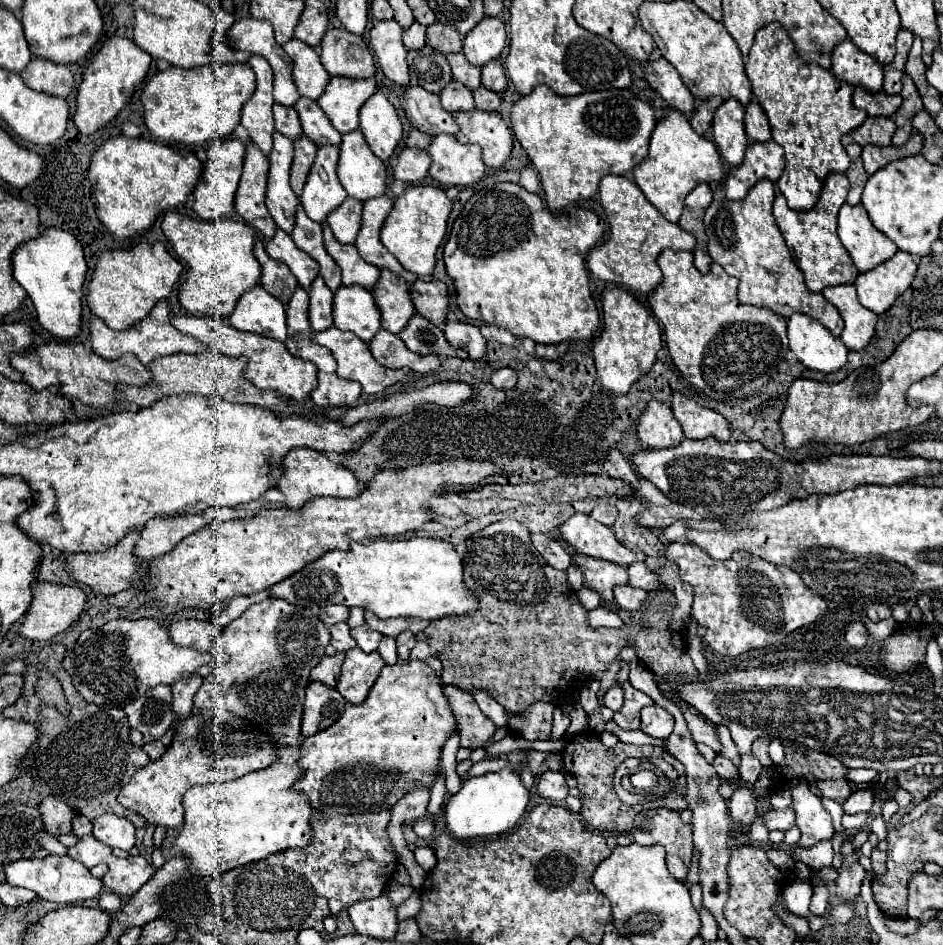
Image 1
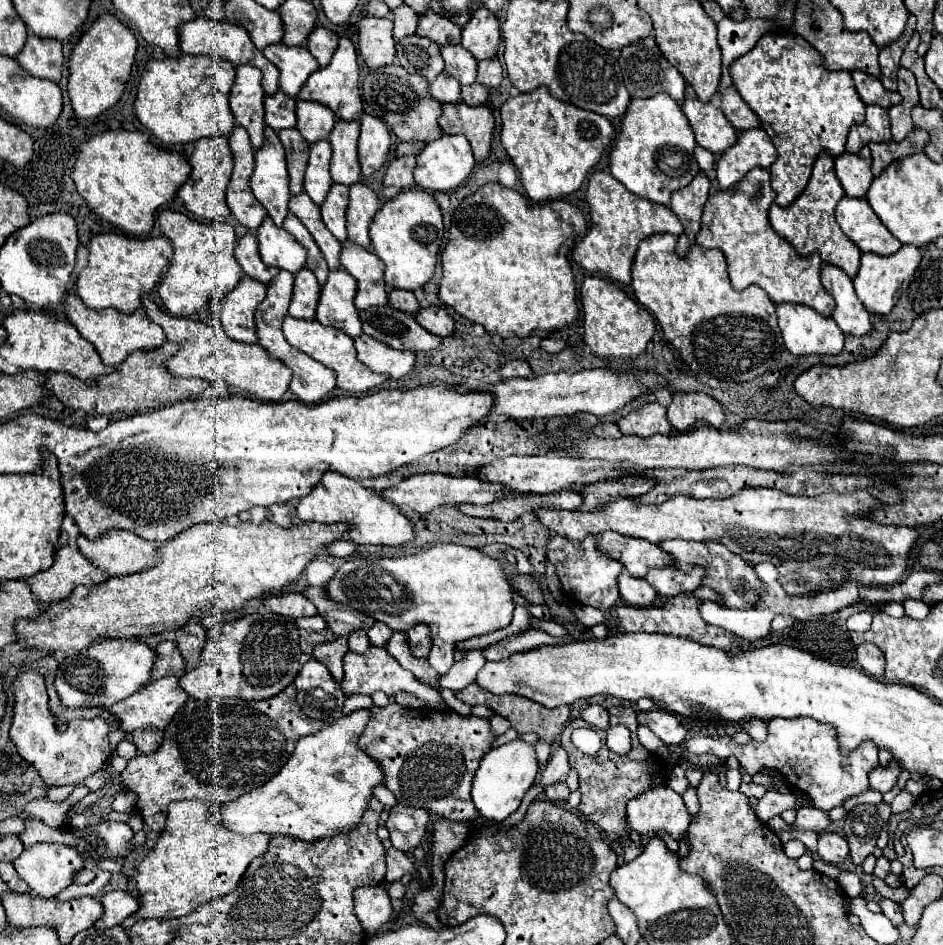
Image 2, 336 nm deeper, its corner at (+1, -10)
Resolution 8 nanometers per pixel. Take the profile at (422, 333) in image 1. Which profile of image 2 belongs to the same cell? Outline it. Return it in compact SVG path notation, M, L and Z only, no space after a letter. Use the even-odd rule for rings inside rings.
M371 307L359 313L363 333L399 351L435 351L443 345L443 339L425 331L415 317L387 307Z

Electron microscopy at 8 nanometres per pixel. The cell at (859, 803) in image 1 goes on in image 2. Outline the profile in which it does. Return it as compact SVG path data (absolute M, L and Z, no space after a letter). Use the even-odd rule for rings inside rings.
M891 761L893 765L889 767L877 767L869 773L869 785L873 791L879 791L879 793L887 793L895 783L897 783L897 777L901 773L897 761Z

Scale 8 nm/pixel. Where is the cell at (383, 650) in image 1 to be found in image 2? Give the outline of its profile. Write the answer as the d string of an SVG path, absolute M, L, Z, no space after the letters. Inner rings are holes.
M375 623L375 625L367 631L367 635L369 635L371 645L375 645L375 647L387 647L393 631L391 631L385 623Z

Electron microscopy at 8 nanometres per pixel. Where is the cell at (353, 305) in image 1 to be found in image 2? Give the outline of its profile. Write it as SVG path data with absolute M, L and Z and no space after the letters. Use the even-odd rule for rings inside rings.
M345 269L339 271L331 271L327 283L321 289L321 299L317 305L317 321L329 327L335 327L339 331L345 331L345 335L349 337L359 337L363 333L361 329L361 319L359 319L359 309L355 307L353 299L355 299L355 291L357 291L357 283L355 277L349 275Z

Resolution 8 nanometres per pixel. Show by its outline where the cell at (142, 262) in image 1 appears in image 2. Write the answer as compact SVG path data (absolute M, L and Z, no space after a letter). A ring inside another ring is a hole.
M121 233L95 235L89 243L89 263L75 279L77 295L91 309L113 307L121 313L133 313L141 307L141 295L149 293L157 285L163 267L169 265L171 257L173 249L165 237L137 239Z

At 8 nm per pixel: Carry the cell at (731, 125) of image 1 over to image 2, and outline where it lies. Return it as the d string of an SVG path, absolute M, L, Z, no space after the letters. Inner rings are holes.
M691 85L685 89L685 101L681 105L685 117L689 119L695 139L701 147L715 155L721 155L737 139L737 131L731 127L727 117L713 103L701 103Z

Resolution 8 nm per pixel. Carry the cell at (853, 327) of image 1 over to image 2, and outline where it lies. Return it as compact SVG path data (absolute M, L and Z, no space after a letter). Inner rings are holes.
M823 263L821 283L827 289L827 293L835 299L833 321L839 325L839 329L843 333L855 335L855 337L869 335L869 331L871 331L869 313L865 311L863 303L857 299L853 281L839 267Z

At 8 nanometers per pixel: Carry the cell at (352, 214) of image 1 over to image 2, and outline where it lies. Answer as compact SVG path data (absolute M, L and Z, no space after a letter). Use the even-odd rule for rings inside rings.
M333 185L325 203L321 205L321 215L323 215L323 223L325 227L343 243L347 239L347 231L345 231L345 211L347 211L347 203L349 203L349 187L345 185Z

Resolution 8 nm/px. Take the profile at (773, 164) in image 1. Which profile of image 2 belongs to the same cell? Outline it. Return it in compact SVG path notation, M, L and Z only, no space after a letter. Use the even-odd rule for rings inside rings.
M763 129L743 131L733 147L729 147L717 161L717 181L721 191L729 191L751 169L769 169L777 159L777 149Z

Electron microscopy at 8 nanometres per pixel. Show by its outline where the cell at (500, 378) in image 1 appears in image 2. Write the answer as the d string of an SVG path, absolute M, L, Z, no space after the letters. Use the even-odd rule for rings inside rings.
M509 361L501 367L501 377L531 377L531 367L525 361Z

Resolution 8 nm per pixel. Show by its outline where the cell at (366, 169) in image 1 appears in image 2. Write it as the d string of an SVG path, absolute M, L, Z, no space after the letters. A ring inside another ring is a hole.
M337 121L329 143L333 147L331 159L331 177L335 183L351 187L361 179L361 167L357 159L357 139L359 139L359 123L351 121Z

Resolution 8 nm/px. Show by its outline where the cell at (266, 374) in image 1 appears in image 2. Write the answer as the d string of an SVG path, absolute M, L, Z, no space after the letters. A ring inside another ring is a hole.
M143 295L143 307L153 323L157 323L169 341L175 341L181 345L181 349L167 361L167 369L175 377L197 377L197 379L207 379L207 381L225 381L227 385L247 391L259 401L265 403L277 403L285 395L291 383L291 369L283 367L277 359L271 359L259 343L239 343L231 341L227 333L221 327L213 327L201 321L191 321L187 317L175 317L167 311L163 311L149 295Z

